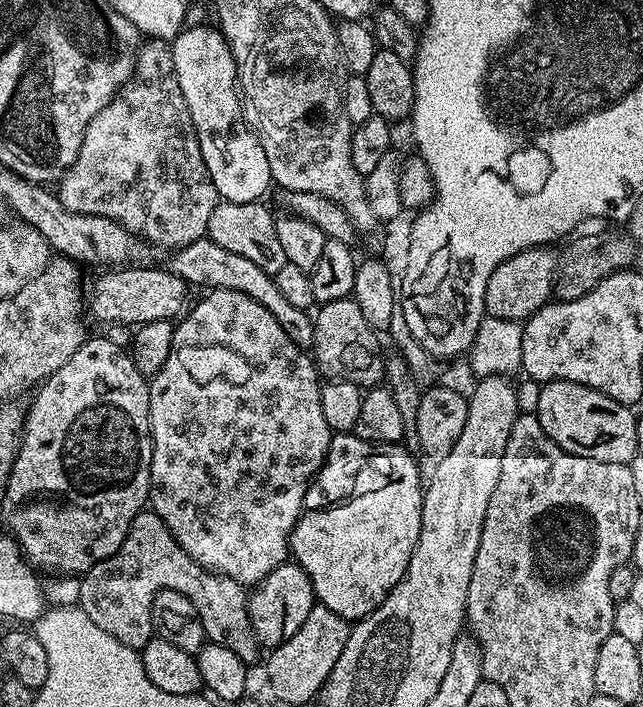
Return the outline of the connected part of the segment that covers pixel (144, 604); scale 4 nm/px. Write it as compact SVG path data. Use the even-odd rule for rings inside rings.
M151 510L139 512L134 522L130 522L130 530L118 551L83 573L78 607L101 630L106 630L106 634L118 638L118 642L126 646L142 650L154 635L152 600L162 588L178 590L178 594L190 598L194 610L198 610L198 618L202 618L205 637L211 643L234 650L234 654L249 666L255 665L255 660L262 656L250 622L249 593L245 585L211 572L190 558L190 554L178 546L166 522Z

